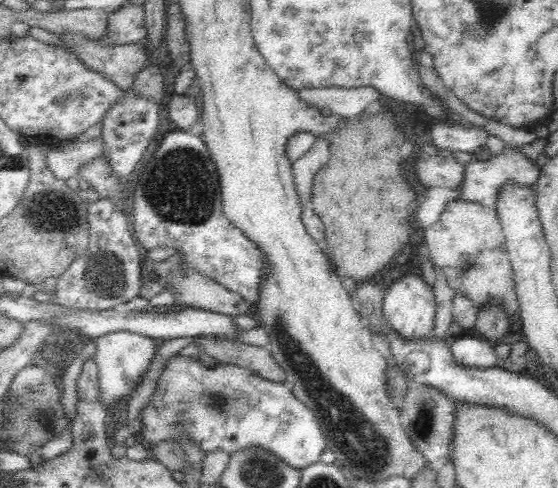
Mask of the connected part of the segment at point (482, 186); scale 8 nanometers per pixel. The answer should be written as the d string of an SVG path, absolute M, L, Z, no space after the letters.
M508 146L491 160L486 157L473 159L467 164L462 164L462 167L464 167L462 182L454 188L456 196L450 201L489 203L495 199L496 194L500 192L500 186L506 180L512 180L515 184L530 187L537 182L537 178L540 176L540 168L536 166L535 162L526 159L520 153L520 150L514 151L514 149L509 149Z

